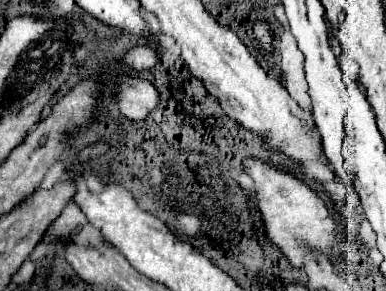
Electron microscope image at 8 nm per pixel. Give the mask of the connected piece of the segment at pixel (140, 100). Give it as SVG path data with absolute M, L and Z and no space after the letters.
M120 77L118 107L122 115L134 121L142 121L158 105L160 105L160 91L150 81Z

